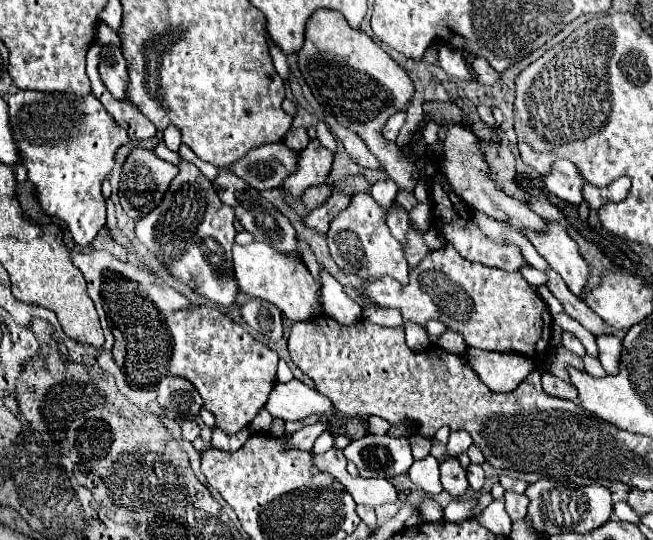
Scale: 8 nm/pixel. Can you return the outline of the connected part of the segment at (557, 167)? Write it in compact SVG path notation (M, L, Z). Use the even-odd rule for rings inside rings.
M555 161L547 175L543 175L543 187L557 195L559 199L569 201L571 205L579 205L583 199L585 179L581 171L571 161Z

